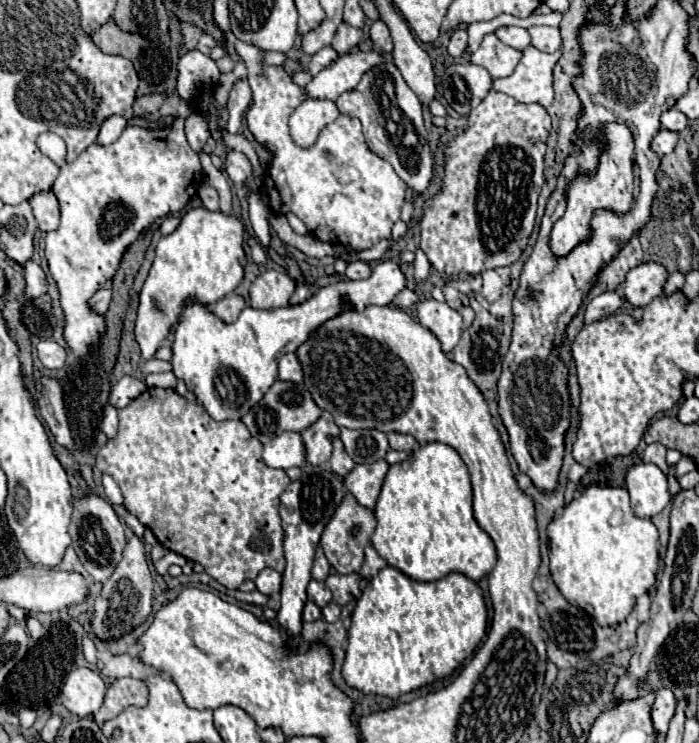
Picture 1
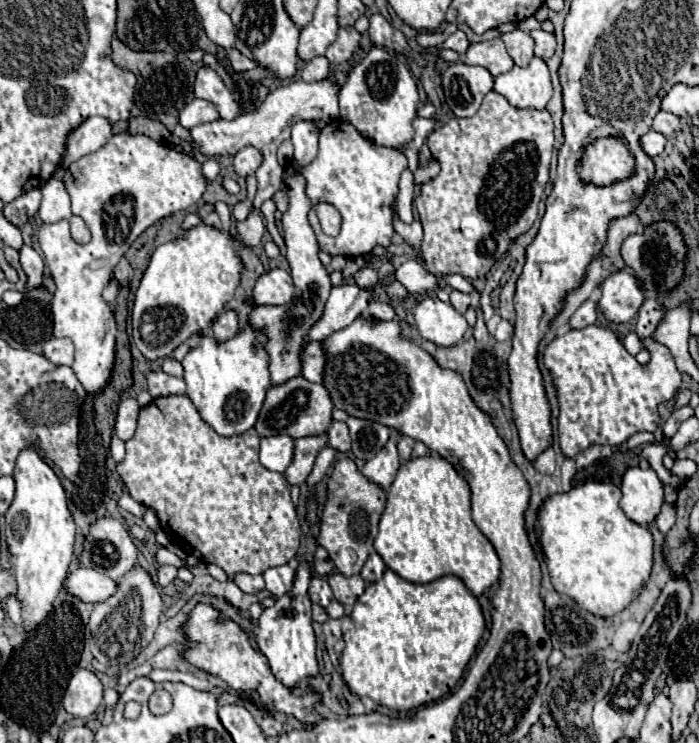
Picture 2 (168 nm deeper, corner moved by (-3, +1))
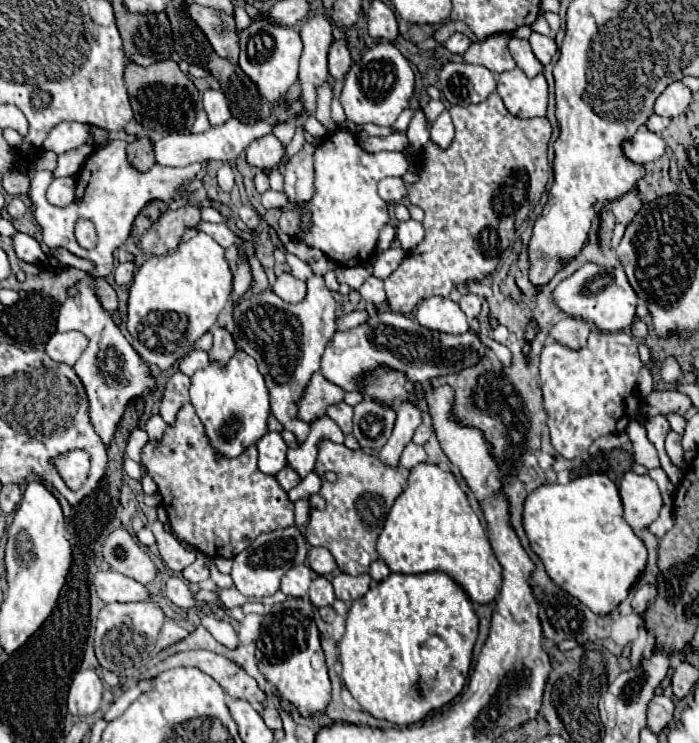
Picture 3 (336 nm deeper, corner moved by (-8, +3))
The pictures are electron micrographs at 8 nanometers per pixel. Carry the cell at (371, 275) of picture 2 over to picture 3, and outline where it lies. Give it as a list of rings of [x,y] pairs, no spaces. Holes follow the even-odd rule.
[[[370,275],[370,277],[362,283],[362,287],[358,289],[358,293],[362,295],[362,299],[372,301],[374,305],[378,305],[378,303],[386,301],[384,283],[382,283],[382,279],[378,279],[378,277],[374,277],[374,275]]]

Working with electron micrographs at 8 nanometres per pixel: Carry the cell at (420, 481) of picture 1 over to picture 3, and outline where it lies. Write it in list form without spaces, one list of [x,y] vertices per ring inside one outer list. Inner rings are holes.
[[[420,463],[414,469],[410,469],[408,475],[408,485],[402,491],[402,495],[394,501],[384,529],[378,537],[376,551],[380,559],[390,567],[394,573],[432,573],[432,571],[444,571],[448,573],[466,593],[474,603],[492,603],[500,591],[502,585],[502,565],[498,563],[490,541],[486,537],[484,525],[474,513],[468,495],[464,489],[458,485],[456,477],[452,471],[444,471],[434,463]]]

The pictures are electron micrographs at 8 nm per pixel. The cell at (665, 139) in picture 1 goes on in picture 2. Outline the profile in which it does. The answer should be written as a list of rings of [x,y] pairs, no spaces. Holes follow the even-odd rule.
[[[647,131],[641,139],[639,139],[639,143],[641,143],[641,149],[649,155],[649,157],[657,157],[657,155],[661,155],[663,153],[663,147],[665,147],[665,137],[661,135],[661,133],[657,133],[657,131]]]

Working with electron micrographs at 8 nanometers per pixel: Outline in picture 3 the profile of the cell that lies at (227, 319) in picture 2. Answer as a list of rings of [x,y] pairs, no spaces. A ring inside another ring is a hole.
[[[214,327],[212,335],[214,335],[214,347],[210,351],[210,359],[216,359],[224,365],[236,353],[236,343],[232,339],[232,333],[224,327]]]

